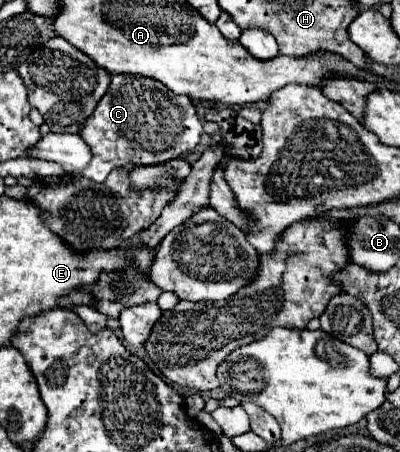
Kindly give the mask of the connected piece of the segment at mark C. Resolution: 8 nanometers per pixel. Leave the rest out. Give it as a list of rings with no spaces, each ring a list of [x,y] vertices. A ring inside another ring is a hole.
[[[114,74],[108,92],[78,132],[92,150],[92,160],[80,174],[94,182],[104,182],[112,168],[128,164],[164,164],[182,158],[198,146],[202,132],[202,124],[190,98],[170,94],[170,90],[166,90],[162,82],[154,82],[154,78]]]

